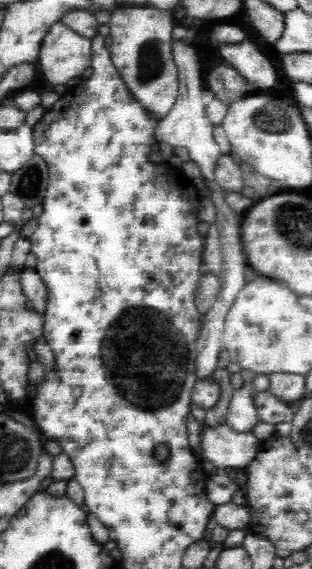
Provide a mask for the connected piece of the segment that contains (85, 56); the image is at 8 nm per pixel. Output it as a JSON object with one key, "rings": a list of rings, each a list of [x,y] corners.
{"rings":[[[59,21],[49,27],[40,48],[40,70],[45,81],[49,83],[47,90],[54,94],[53,87],[61,85],[66,90],[66,83],[74,77],[80,77],[87,67],[92,65],[92,41],[81,36],[72,28]]]}

